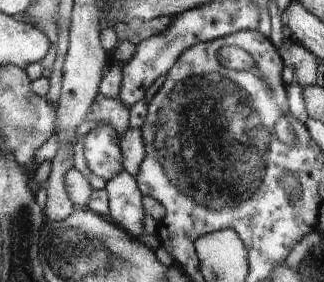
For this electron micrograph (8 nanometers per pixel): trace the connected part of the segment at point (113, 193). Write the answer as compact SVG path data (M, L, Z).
M121 171L113 180L106 183L108 194L108 216L118 222L122 229L157 250L160 242L156 235L143 233L143 218L146 214L142 205L142 194L136 178L127 171Z

